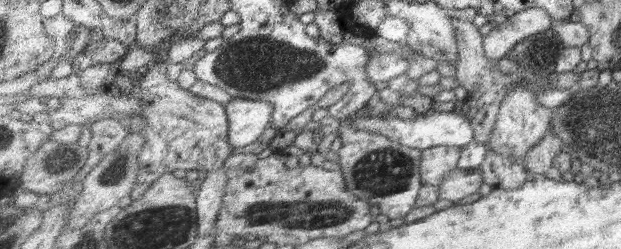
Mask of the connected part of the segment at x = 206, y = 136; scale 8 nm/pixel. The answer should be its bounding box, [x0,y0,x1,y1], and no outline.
[131,58,234,200]

